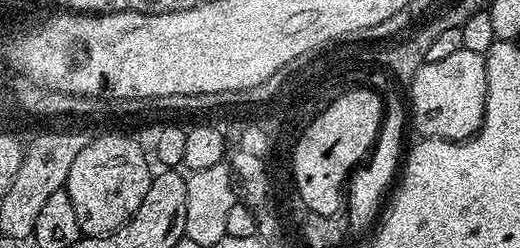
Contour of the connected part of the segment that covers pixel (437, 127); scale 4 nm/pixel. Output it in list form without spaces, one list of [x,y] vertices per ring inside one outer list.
[[[464,47],[458,50],[458,54],[450,54],[447,58],[441,58],[438,62],[426,62],[419,70],[412,75],[410,81],[412,87],[412,106],[410,102],[410,124],[420,131],[419,135],[433,140],[468,140],[482,126],[484,111],[486,110],[486,56],[485,53],[466,50]]]

